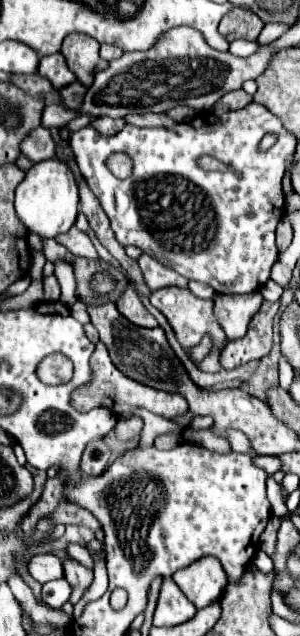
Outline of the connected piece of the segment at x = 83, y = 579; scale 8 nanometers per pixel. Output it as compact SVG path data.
M72 558L62 560L62 564L64 564L64 578L66 578L66 580L72 584L72 588L74 588L74 592L72 592L72 596L70 596L70 602L76 604L76 602L82 598L84 590L86 590L86 588L90 586L90 582L92 582L92 570L80 566L80 564L78 564L76 560L72 560Z

